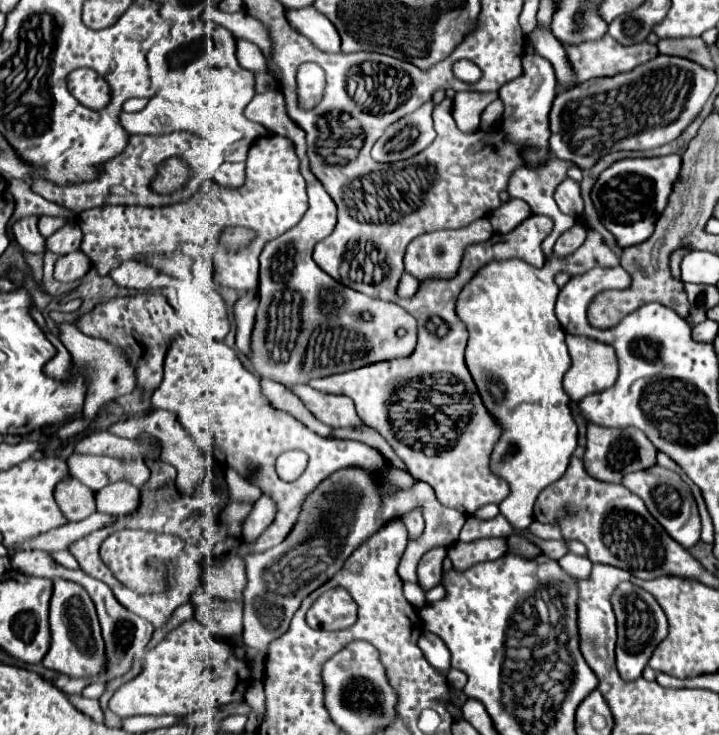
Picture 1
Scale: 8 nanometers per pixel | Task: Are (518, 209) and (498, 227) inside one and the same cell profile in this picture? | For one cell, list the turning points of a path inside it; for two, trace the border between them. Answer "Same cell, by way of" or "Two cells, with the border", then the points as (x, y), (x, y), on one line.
Same cell, by way of (507, 219)

